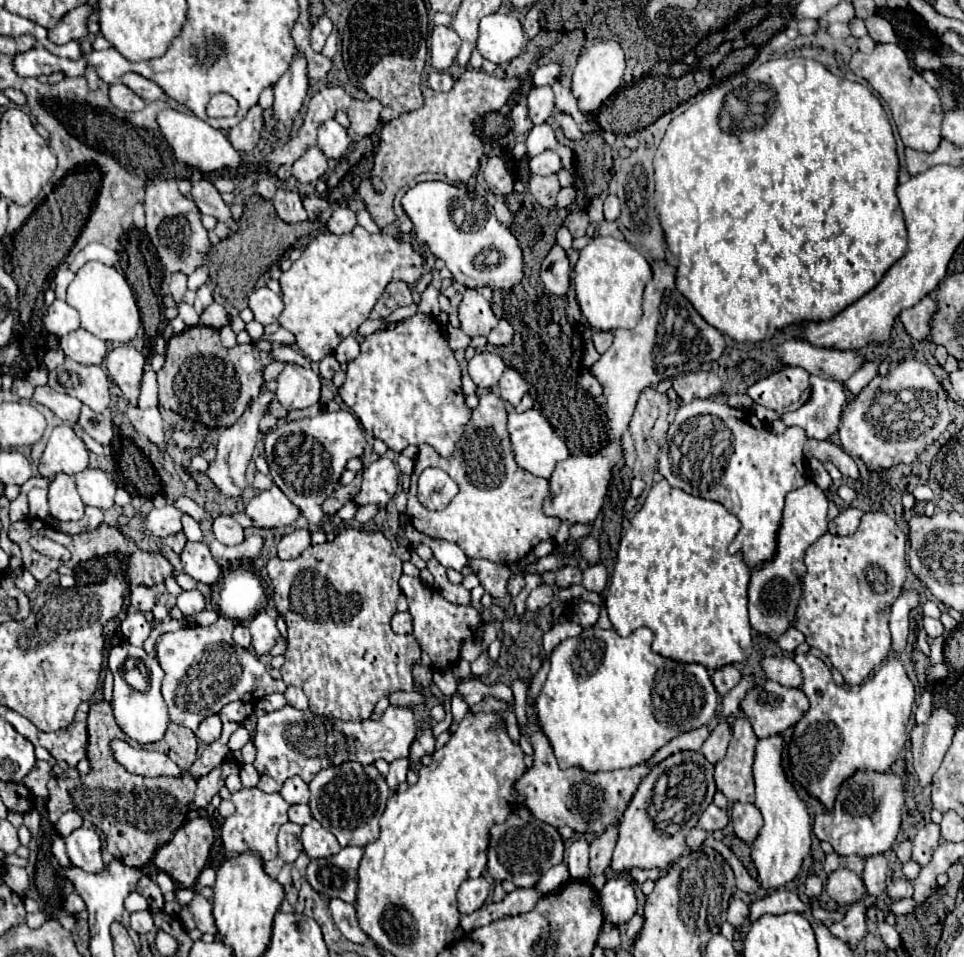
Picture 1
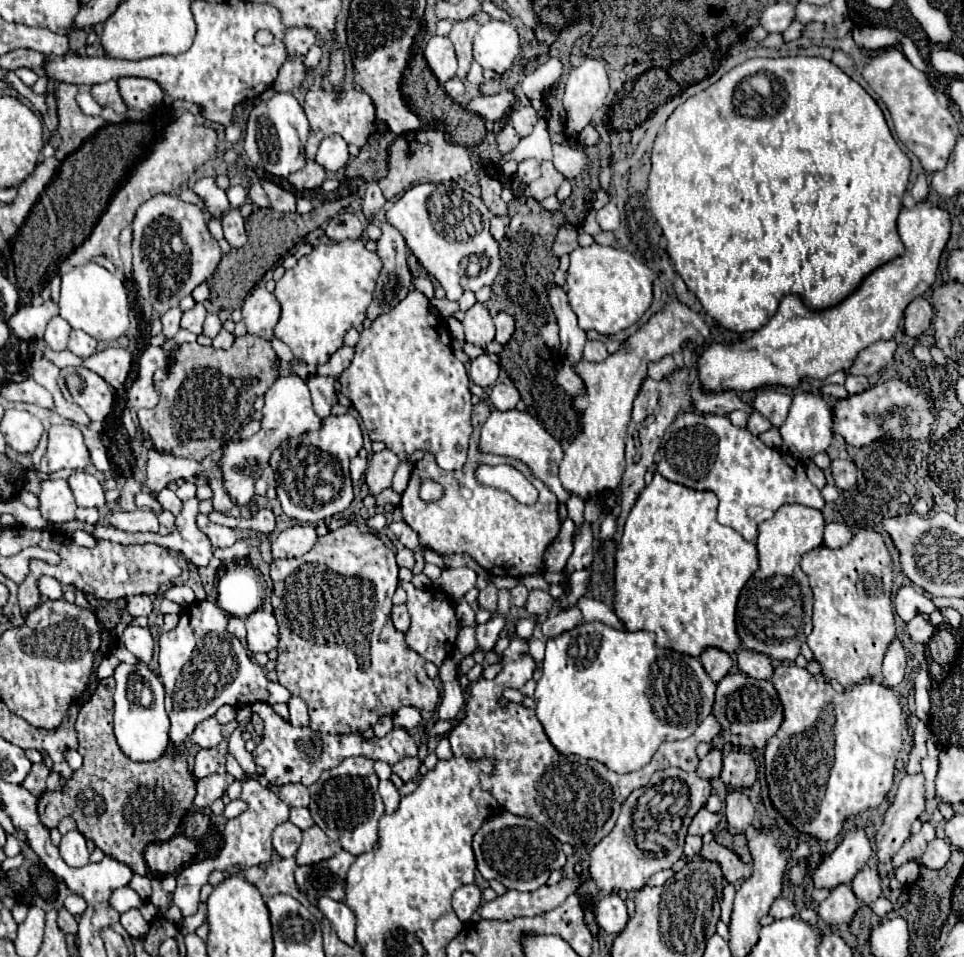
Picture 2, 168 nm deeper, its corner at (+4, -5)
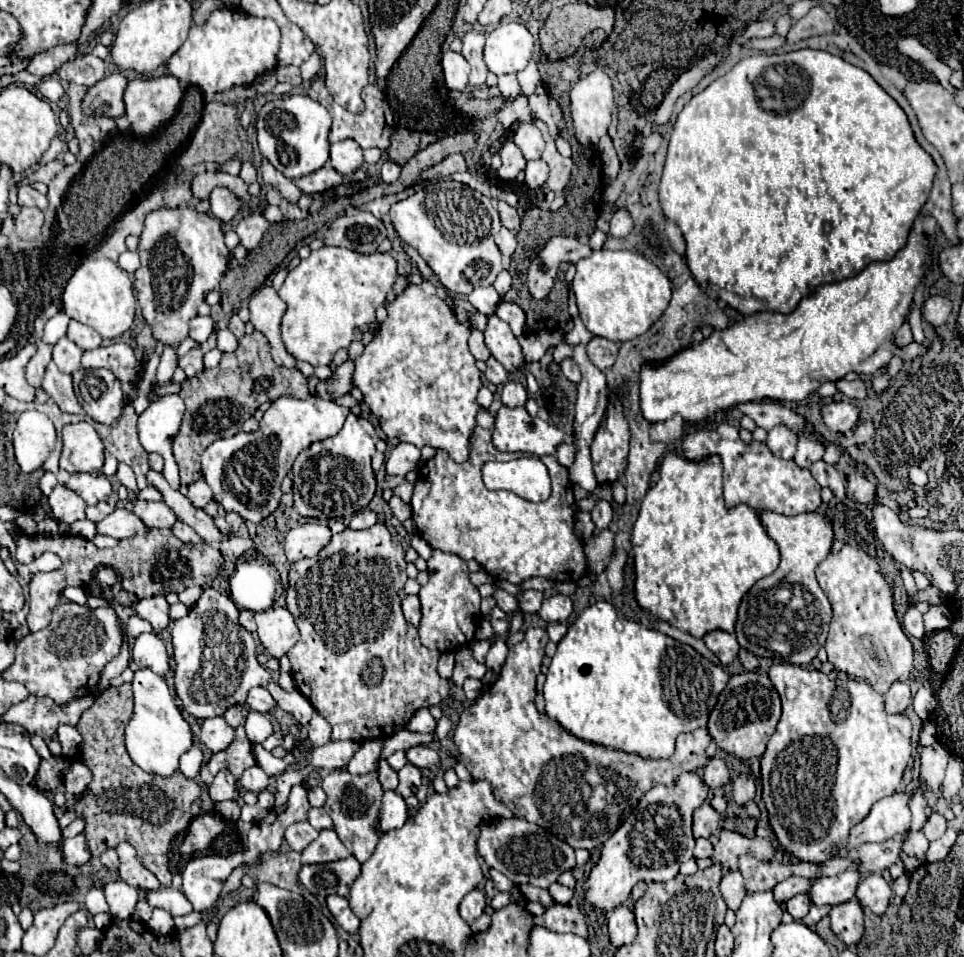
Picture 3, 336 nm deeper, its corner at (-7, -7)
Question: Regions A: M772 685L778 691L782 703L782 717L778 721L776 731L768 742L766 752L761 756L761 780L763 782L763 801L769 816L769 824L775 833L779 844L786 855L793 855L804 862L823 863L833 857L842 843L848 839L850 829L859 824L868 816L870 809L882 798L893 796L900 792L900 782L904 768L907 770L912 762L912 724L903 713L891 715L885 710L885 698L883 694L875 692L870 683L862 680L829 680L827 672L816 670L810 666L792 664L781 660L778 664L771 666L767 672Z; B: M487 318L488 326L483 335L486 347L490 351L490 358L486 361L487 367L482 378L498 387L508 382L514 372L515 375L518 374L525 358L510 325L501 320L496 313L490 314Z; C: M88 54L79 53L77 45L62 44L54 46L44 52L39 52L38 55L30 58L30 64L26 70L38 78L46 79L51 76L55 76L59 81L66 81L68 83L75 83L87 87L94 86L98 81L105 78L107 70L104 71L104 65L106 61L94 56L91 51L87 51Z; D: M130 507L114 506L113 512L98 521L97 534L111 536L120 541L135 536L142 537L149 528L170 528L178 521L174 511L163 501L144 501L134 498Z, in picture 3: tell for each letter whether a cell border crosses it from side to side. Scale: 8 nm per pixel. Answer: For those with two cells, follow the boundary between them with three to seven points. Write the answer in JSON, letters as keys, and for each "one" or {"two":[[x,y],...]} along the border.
{"A":"one","B":{"two":[[490,355],[501,365],[510,375]]},"C":{"two":[[78,52],[56,71],[55,76]]},"D":{"two":[[131,507],[132,511],[149,527]]}}

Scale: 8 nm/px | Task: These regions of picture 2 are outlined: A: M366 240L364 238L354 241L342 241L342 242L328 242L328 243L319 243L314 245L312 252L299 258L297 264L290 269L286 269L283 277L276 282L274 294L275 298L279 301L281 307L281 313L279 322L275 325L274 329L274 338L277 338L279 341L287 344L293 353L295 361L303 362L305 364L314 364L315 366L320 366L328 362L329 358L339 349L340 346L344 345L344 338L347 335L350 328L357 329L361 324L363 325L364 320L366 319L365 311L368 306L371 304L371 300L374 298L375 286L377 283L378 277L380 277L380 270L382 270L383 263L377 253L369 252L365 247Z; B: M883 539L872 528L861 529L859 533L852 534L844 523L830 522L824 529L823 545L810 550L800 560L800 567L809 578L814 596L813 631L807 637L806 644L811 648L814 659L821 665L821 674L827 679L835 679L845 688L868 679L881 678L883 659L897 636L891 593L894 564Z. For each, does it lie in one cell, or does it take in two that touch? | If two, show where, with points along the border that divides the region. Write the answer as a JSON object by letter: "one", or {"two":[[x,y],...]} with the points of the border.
{"A":"one","B":{"two":[[854,534],[844,545],[834,548],[823,545]]}}

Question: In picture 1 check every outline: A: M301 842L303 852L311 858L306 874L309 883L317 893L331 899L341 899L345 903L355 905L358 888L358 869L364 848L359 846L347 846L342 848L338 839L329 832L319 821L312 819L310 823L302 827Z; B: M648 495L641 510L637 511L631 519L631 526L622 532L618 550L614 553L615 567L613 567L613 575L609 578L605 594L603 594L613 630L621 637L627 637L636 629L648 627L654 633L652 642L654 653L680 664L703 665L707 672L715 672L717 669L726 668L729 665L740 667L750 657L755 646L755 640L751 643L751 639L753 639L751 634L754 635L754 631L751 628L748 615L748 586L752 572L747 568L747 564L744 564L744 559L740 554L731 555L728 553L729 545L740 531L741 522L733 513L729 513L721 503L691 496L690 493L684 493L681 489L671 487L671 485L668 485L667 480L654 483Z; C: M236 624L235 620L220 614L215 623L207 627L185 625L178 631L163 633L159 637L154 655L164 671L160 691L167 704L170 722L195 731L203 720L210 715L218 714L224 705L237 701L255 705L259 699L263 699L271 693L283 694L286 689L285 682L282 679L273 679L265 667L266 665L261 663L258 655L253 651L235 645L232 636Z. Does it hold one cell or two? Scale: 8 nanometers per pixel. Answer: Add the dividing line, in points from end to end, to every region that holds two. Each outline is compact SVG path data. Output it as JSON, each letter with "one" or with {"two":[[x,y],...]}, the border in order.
{"A":{"two":[[342,848],[330,856],[314,858],[312,860]]},"B":"one","C":"one"}

